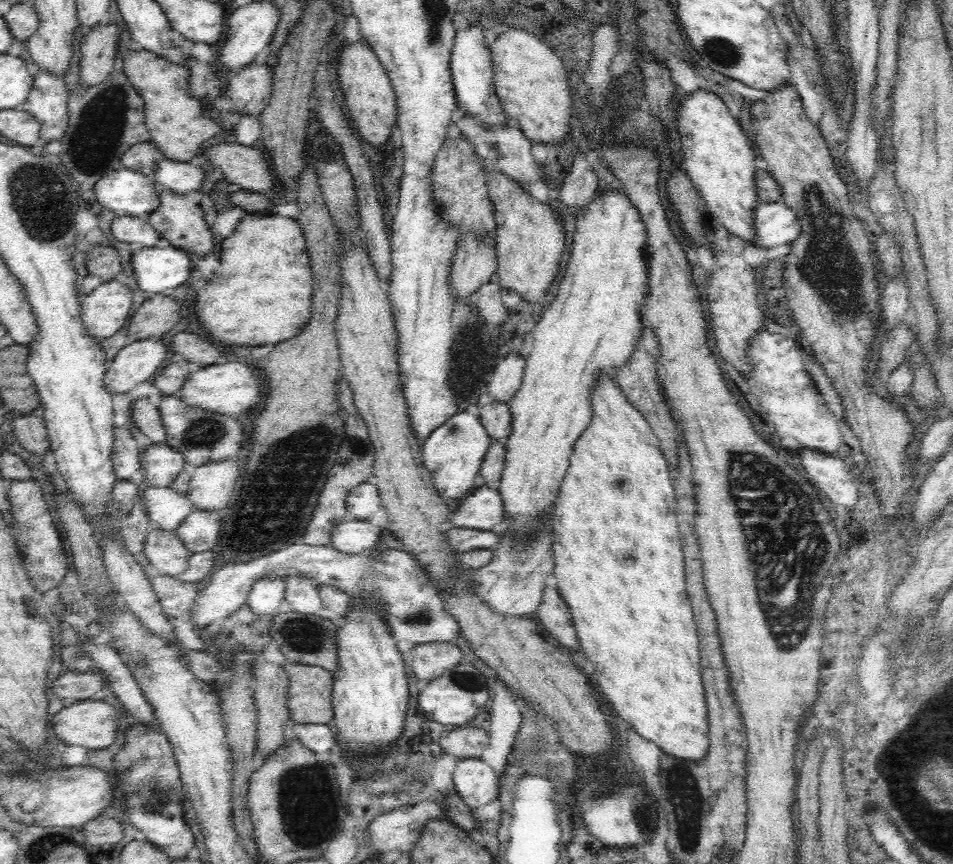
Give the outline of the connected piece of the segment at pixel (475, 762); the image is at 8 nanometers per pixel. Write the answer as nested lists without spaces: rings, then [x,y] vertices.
[[[470,757],[457,761],[452,783],[456,794],[472,810],[492,802],[499,794],[498,779],[481,758]]]

